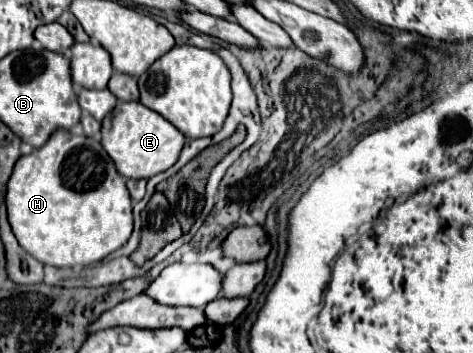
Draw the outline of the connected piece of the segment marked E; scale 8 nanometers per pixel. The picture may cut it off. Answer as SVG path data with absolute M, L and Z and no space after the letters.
M138 101L118 103L102 121L102 147L116 165L116 171L126 179L148 179L156 173L166 171L176 163L180 147L186 137L162 115L144 107Z

